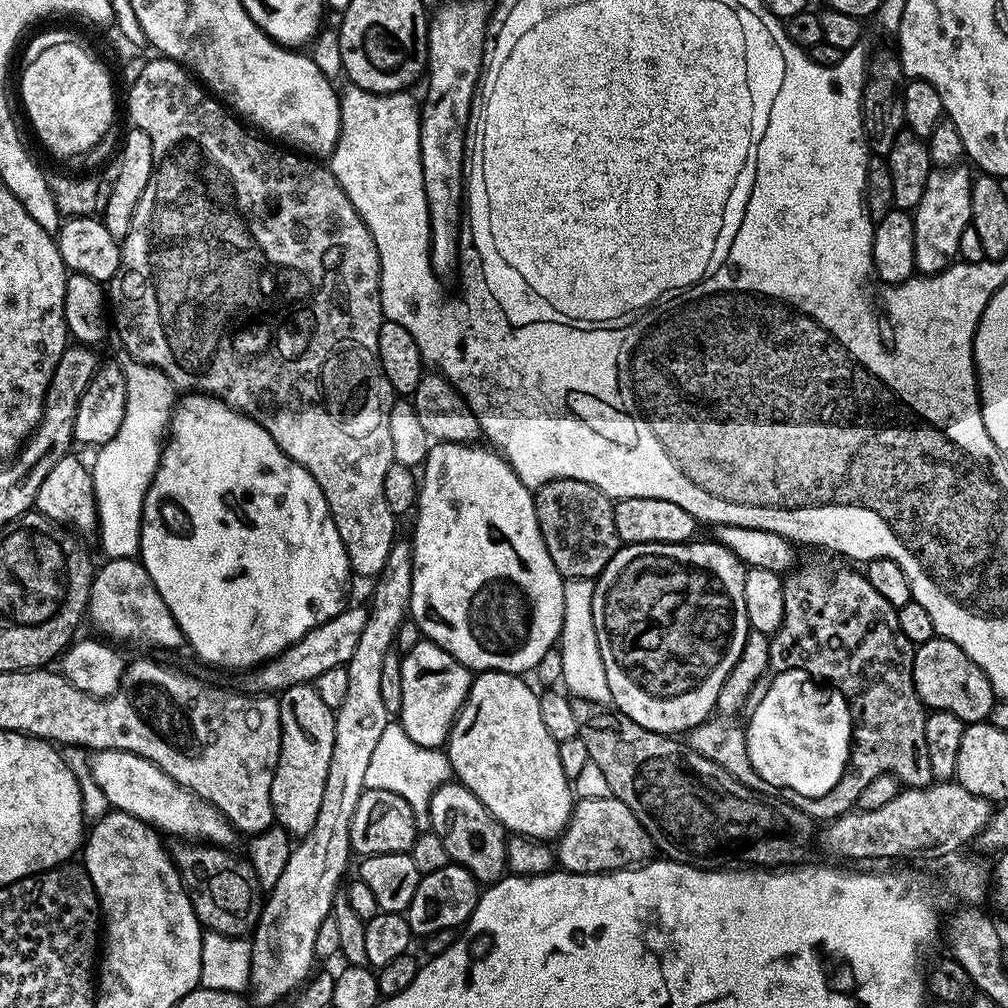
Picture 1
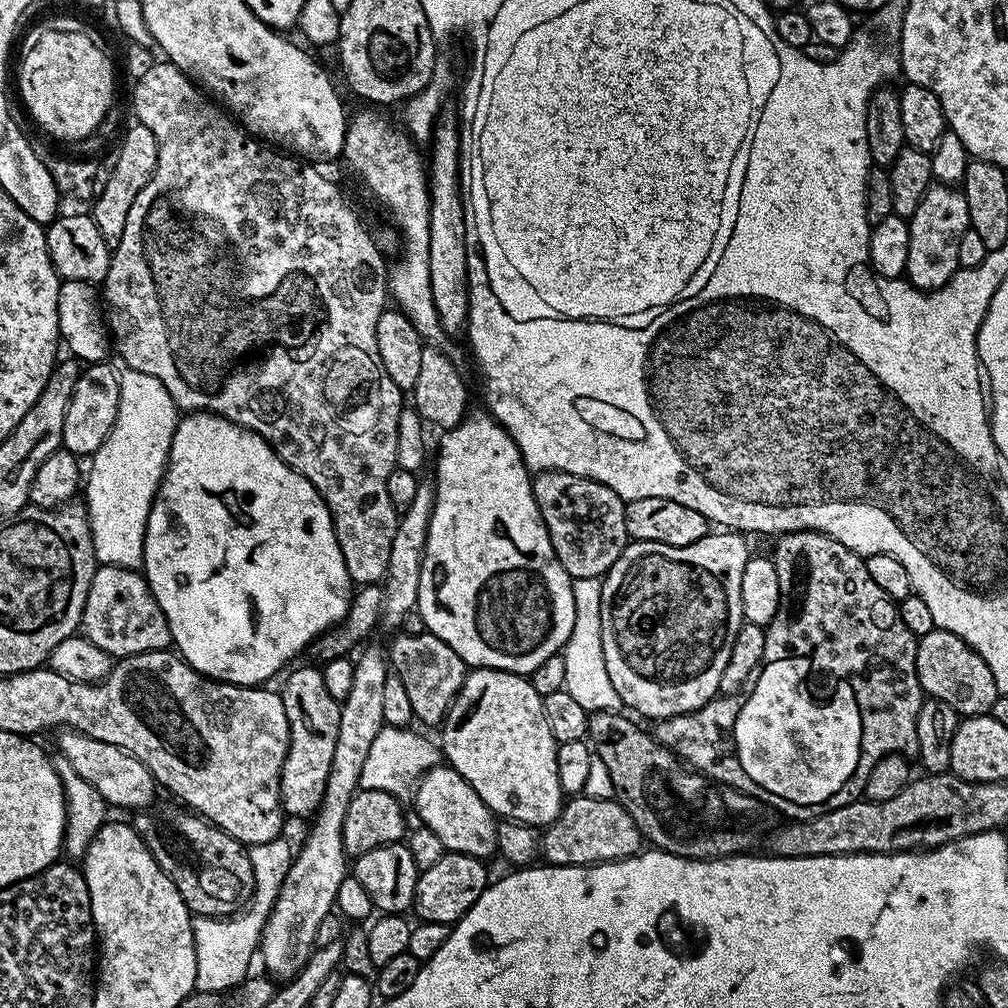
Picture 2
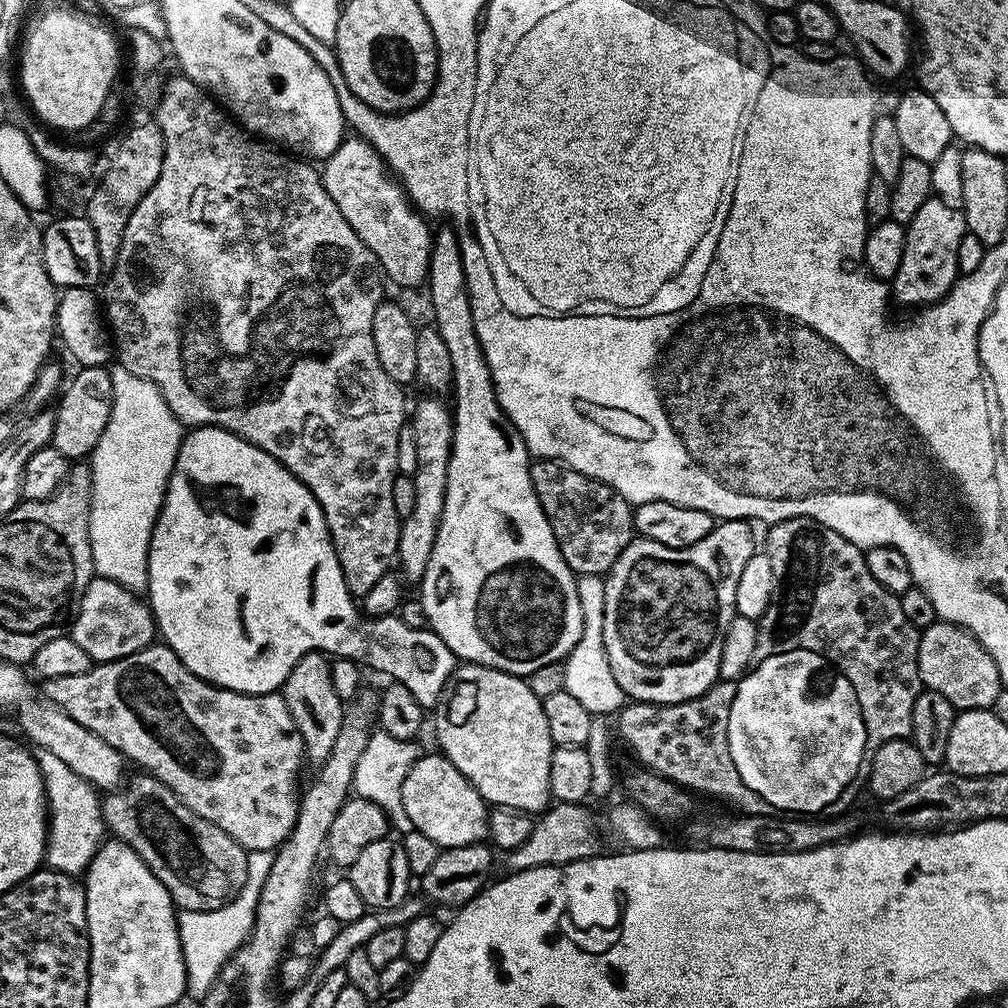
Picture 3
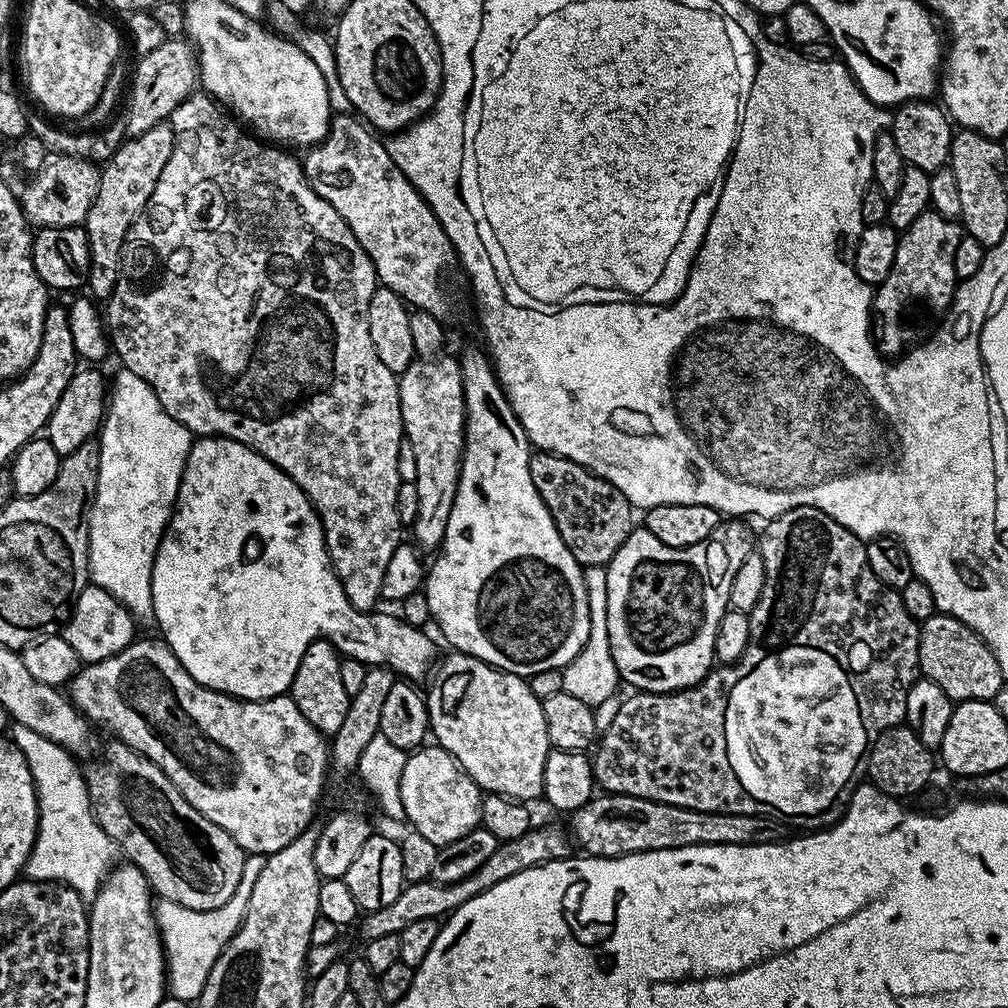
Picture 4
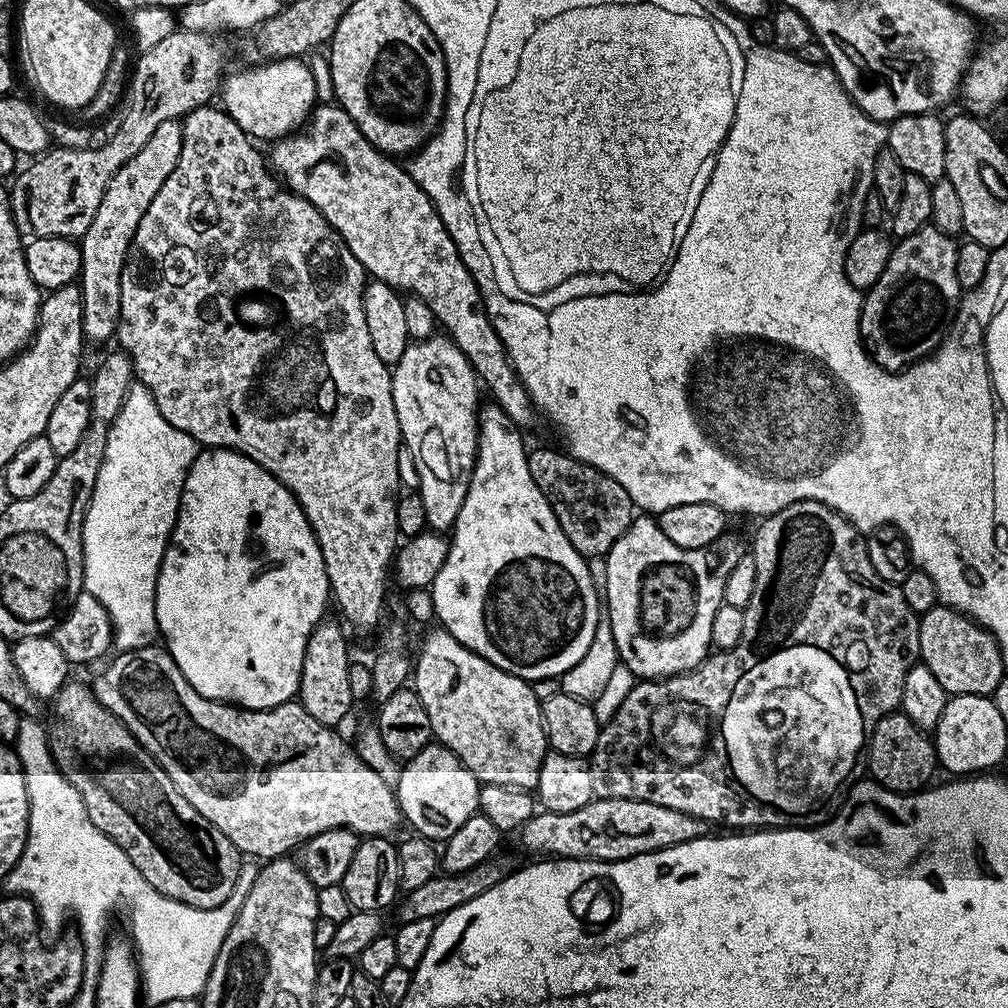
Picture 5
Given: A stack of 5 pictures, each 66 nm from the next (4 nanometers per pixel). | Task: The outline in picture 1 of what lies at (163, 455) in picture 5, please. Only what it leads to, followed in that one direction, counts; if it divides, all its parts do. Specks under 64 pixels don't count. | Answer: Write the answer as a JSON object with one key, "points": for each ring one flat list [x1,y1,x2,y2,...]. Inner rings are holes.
{"points":[[129,355,123,359,119,365,126,378,126,414,122,414,118,434,95,449,96,461,90,464,100,548,110,560,135,557,140,551,142,506,146,490,156,473,162,445,170,428,172,410,178,399,177,388,170,378,166,378,166,374,162,374,162,370,138,362]]}

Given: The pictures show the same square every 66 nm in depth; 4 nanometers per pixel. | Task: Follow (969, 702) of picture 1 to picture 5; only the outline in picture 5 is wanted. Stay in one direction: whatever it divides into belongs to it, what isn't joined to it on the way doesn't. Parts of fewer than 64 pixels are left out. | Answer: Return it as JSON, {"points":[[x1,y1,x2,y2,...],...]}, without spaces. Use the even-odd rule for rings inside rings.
{"points":[[943,606,931,608,920,616,920,660,928,667,930,674,938,678,942,690,946,690,949,697,962,694,992,696,1006,675,1006,668,1004,668,1006,657,1000,653,1000,644,992,637,992,633,976,623,972,617]]}

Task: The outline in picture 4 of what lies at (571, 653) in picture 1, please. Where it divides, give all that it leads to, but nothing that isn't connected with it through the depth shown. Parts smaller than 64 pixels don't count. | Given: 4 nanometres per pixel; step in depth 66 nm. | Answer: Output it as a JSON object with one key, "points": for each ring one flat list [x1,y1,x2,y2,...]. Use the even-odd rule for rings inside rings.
{"points":[[600,565,598,567,584,568,584,585,587,588,587,602,590,606,591,630,590,638,586,646,571,660,563,669,562,684,563,691,579,698,582,702,592,707,600,705,615,695,620,687,620,679,617,674,617,666,612,658,609,644,609,627,606,623,606,578,607,569]]}

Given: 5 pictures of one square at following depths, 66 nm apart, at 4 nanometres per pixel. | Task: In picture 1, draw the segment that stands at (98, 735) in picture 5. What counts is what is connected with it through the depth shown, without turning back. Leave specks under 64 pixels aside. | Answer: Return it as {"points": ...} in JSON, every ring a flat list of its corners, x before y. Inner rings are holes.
{"points":[[183,838,173,839,171,843,170,855,176,863,176,872,201,925,209,932,221,932,224,936,251,933,260,921,262,907,262,889,251,863,224,846,189,842]]}

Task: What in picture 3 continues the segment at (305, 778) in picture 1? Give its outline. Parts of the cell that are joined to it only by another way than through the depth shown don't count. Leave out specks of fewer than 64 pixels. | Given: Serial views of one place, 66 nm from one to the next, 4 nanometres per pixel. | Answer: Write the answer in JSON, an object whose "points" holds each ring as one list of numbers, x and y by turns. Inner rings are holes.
{"points":[[319,650,307,652,302,658,298,658,282,689,290,718,294,718,294,724,302,734,305,757,311,763,313,760,316,766,323,764,334,746,334,738,338,738,338,730,342,730,345,701,340,700,334,690,334,678,330,678,331,669,329,657,325,653]]}

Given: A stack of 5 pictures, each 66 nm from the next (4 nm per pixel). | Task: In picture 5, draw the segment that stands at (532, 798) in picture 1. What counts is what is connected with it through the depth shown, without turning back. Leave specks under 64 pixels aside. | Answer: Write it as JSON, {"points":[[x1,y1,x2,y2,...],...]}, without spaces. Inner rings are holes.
{"points":[[443,630,432,632,420,644,420,653,414,656,414,690,418,694,418,698,422,698,422,706,426,706,426,714,430,714,430,726,432,727,432,735,444,747,449,748,462,761,481,784,497,784,498,786,510,786,511,788,527,788,535,789,538,782,538,774,540,767,544,761,546,753,549,751,548,739,544,736,544,720,540,716,541,701,536,700,536,696,532,693,533,685,529,681,515,676,509,672,504,672,498,666,494,666,486,658,482,658,476,652,471,652,466,646,462,646,455,640,452,635]]}

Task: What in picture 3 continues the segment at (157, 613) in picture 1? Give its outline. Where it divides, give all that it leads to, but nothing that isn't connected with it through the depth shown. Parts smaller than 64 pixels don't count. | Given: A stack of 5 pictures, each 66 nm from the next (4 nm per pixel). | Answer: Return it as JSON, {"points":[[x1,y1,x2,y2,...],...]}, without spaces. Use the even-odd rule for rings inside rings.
{"points":[[93,575,86,594,80,599,80,609,70,625,70,637,89,655,92,662,105,664,126,658,148,647,157,639,156,617,143,595,131,592,126,586,105,576]]}

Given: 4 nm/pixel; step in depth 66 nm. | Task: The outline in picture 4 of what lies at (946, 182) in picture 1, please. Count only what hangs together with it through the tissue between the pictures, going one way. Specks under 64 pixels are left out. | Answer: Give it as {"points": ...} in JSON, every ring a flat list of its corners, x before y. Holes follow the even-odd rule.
{"points":[[931,210,918,214,918,218,899,233,894,266,890,266,890,274,886,274,872,298,872,338,881,356,903,356,909,348,924,343,943,320,956,293,954,250,958,250,961,235,962,228,957,221,947,220]]}

